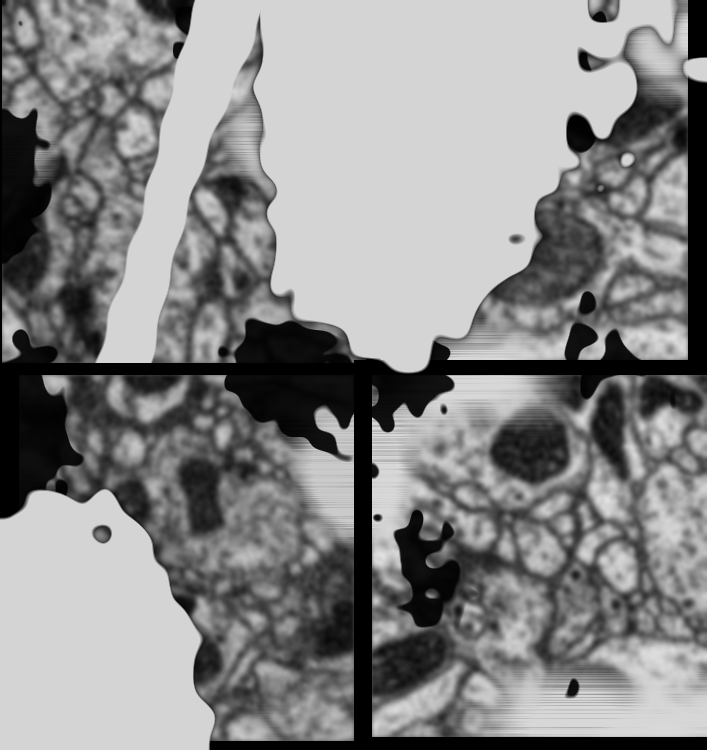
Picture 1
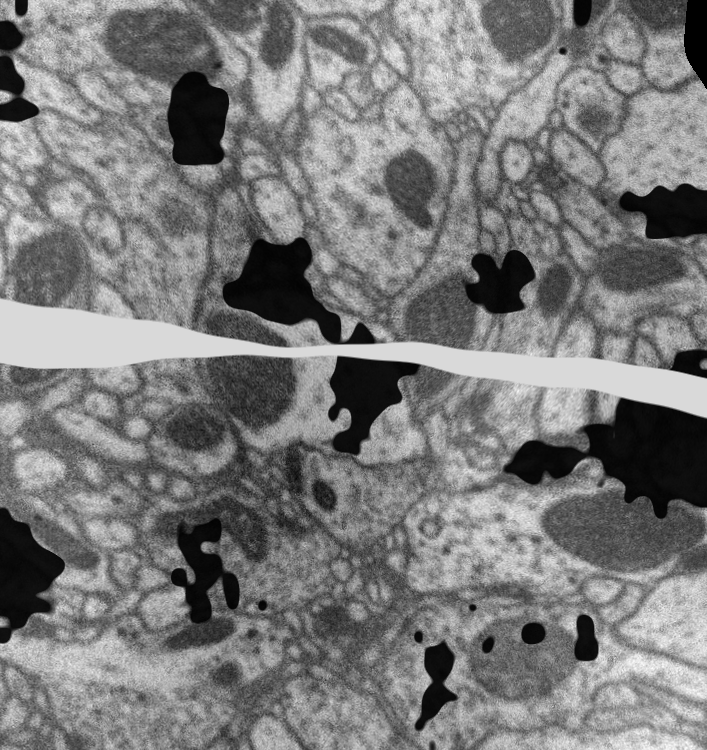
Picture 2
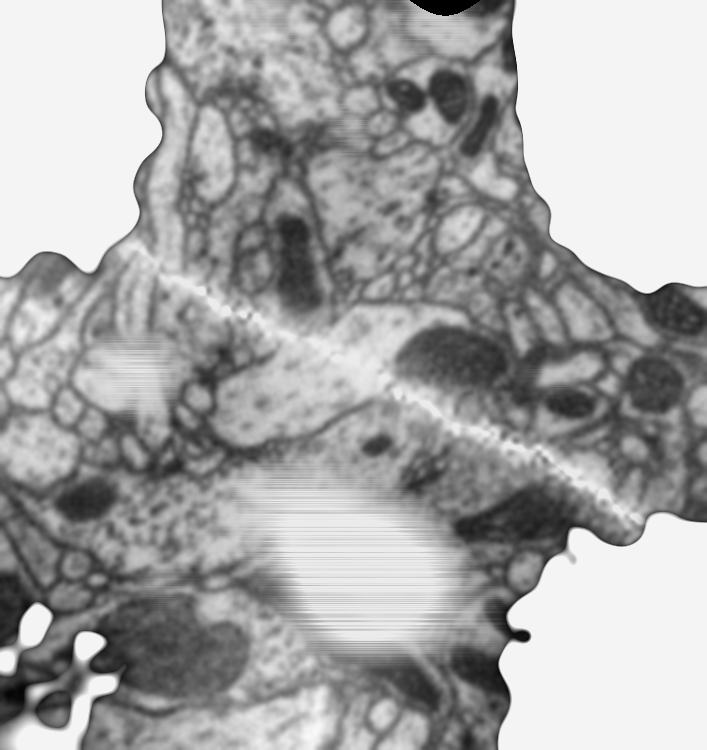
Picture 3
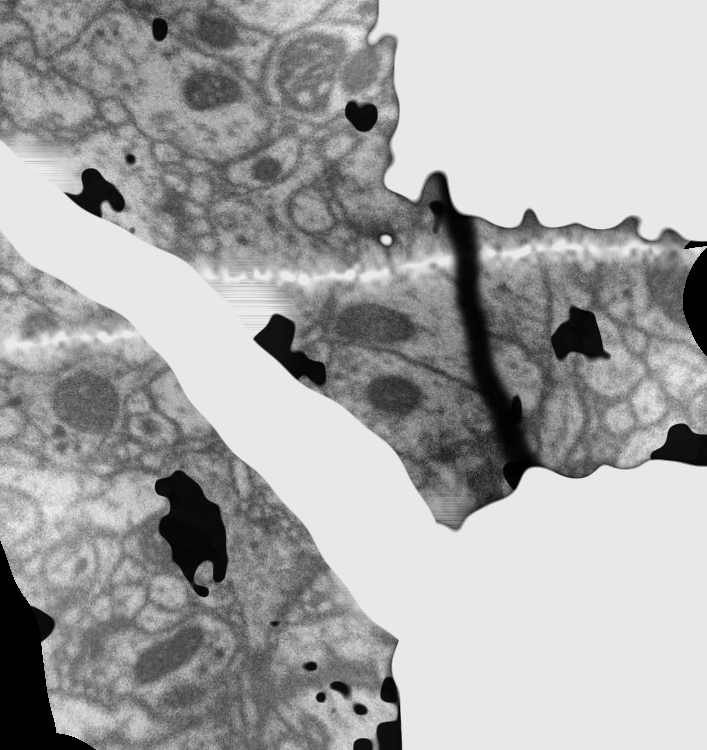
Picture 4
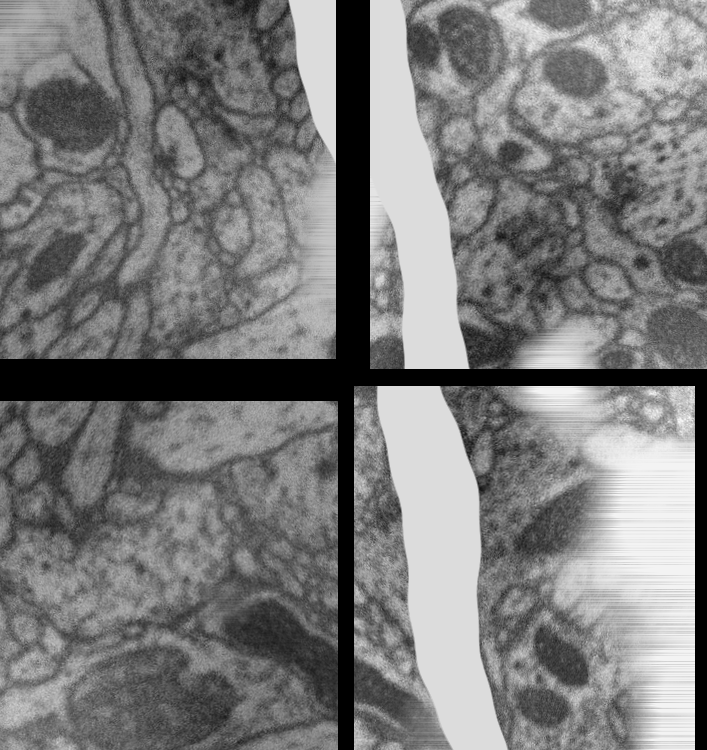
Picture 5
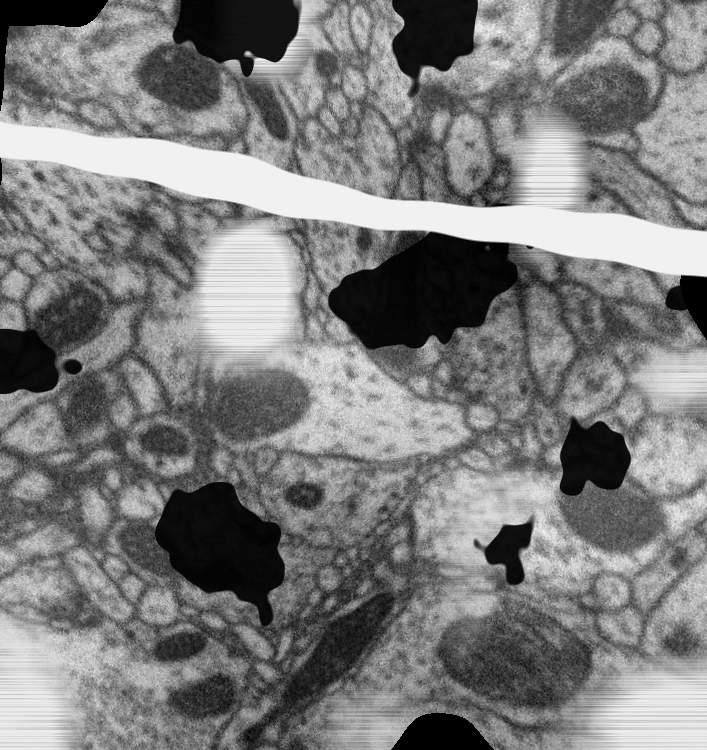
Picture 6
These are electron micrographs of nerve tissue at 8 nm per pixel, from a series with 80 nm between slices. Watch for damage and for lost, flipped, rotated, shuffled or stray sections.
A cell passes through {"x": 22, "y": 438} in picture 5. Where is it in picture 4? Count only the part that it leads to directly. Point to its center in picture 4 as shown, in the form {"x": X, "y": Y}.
{"x": 649, "y": 401}

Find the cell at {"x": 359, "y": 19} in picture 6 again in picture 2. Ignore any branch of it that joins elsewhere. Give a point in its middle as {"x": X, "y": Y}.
{"x": 392, "y": 51}

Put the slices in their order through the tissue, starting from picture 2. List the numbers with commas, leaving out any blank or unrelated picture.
2, 1, 6, 3, 5, 4

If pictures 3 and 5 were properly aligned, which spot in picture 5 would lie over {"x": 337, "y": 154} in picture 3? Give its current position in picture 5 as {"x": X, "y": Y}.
{"x": 279, "y": 136}

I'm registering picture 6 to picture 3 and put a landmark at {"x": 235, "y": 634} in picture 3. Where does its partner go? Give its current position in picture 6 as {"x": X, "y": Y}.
{"x": 448, "y": 630}

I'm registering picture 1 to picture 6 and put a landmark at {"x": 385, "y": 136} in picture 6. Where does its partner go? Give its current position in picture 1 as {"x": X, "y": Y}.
{"x": 44, "y": 111}

